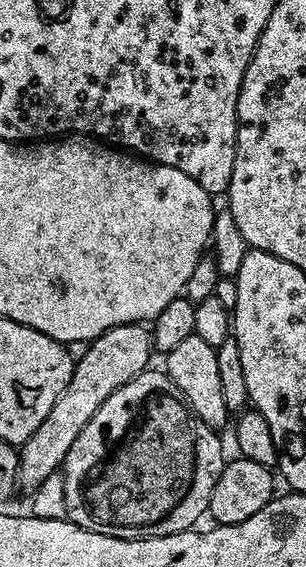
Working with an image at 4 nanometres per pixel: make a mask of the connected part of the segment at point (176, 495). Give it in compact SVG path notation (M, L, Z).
M146 369L138 373L127 385L119 385L99 409L95 409L95 417L83 425L83 433L75 437L71 449L67 449L65 462L60 468L59 474L63 481L63 497L67 497L67 518L70 523L79 525L88 531L103 533L107 537L116 539L154 539L155 537L167 537L180 531L187 531L198 526L197 523L208 512L209 502L211 501L211 489L215 489L215 481L219 481L219 473L225 468L227 454L221 448L221 439L216 430L203 425L199 417L189 408L188 403L177 394L177 386L169 380L164 370Z

